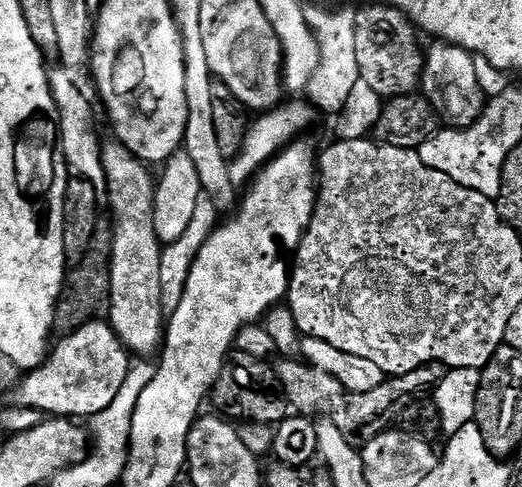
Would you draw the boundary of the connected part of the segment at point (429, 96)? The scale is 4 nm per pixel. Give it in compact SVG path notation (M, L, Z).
M434 43L425 54L420 93L438 114L439 122L451 129L468 129L475 125L488 100L476 79L471 50L449 43Z

